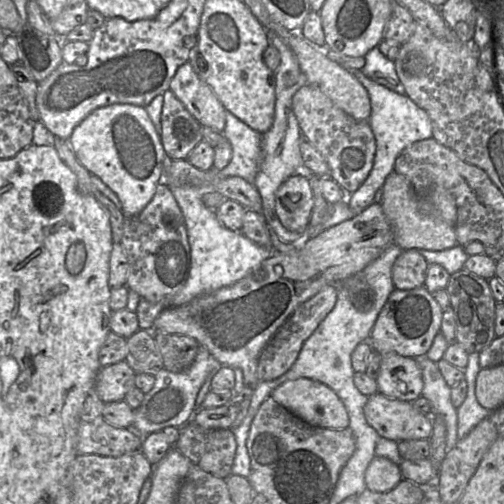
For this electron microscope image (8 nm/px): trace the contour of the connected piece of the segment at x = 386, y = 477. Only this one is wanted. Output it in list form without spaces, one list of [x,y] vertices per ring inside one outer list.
[[[374,456],[365,471],[366,488],[373,492],[388,492],[402,479],[400,467],[384,457]]]

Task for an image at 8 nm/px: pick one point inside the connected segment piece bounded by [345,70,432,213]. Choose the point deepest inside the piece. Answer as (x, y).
(396, 121)

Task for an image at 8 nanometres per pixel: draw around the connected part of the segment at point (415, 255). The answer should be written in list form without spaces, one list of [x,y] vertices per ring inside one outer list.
[[[417,249],[403,250],[392,266],[391,276],[395,289],[411,290],[423,286],[428,266]]]

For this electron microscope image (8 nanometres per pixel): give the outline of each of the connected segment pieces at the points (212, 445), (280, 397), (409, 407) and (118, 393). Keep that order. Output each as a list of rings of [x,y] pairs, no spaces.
[[[193,419],[178,428],[175,448],[193,464],[222,479],[232,474],[237,443],[231,429],[203,428]]]
[[[307,378],[286,381],[275,388],[271,396],[278,404],[312,426],[345,429],[349,425],[345,406],[322,383]]]
[[[380,392],[368,396],[363,413],[380,437],[395,442],[429,439],[432,433],[430,415],[418,412],[411,402],[392,399]]]
[[[119,361],[100,369],[94,388],[104,404],[122,401],[135,386],[135,377],[136,373],[128,363]]]

